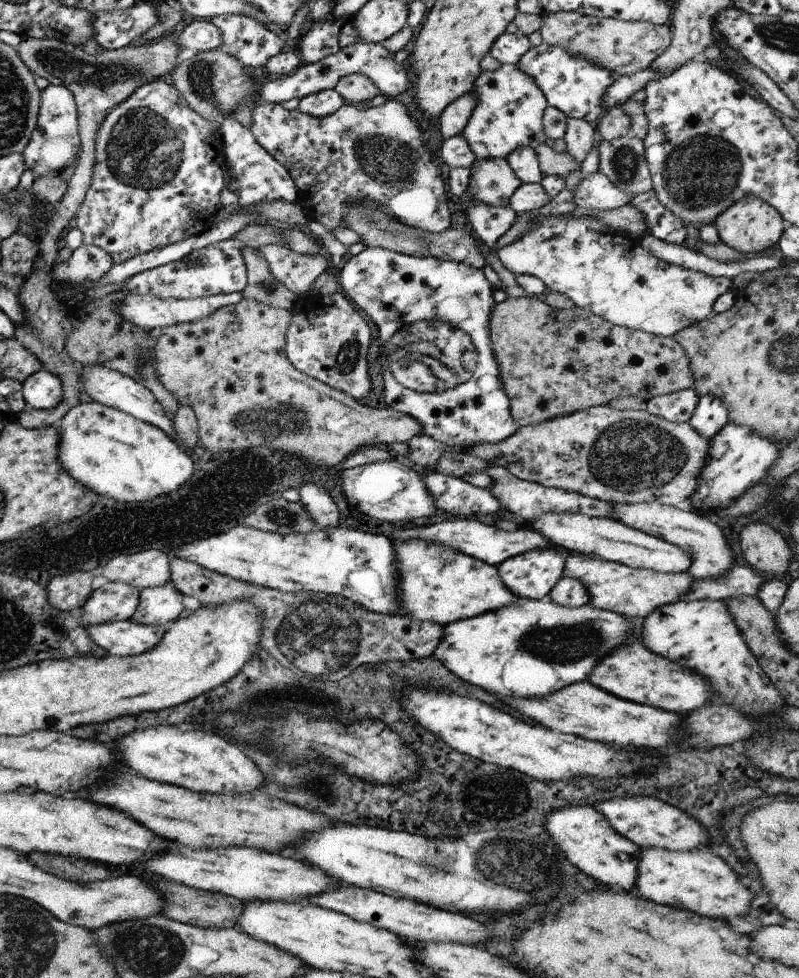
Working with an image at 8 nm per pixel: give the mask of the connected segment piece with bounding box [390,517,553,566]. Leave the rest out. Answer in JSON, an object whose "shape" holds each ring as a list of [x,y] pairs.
{"shape":[[[444,517],[444,521],[440,523],[406,529],[406,532],[404,530],[400,528],[398,532],[390,532],[391,540],[424,539],[434,544],[440,543],[444,548],[450,547],[456,552],[463,552],[494,566],[501,565],[505,560],[516,555],[553,547],[545,536],[542,536],[532,528],[528,528],[526,525],[520,526],[519,529],[513,532],[507,532],[496,528],[494,525],[483,524],[478,520],[473,520],[471,517],[468,517],[468,519],[466,517]]]}

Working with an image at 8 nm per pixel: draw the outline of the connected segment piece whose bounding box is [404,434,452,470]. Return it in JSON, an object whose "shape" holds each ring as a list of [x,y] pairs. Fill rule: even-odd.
{"shape":[[[424,434],[413,436],[409,440],[408,446],[409,452],[405,454],[404,461],[410,465],[420,464],[426,467],[426,470],[434,470],[439,456],[446,451],[452,450],[443,443],[439,443],[437,440]]]}

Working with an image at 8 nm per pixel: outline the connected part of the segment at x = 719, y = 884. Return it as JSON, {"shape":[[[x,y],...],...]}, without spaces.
{"shape":[[[650,847],[641,850],[638,863],[638,890],[644,898],[674,906],[680,910],[692,910],[708,918],[740,918],[750,912],[752,892],[742,884],[738,874],[718,856],[706,849],[669,851]]]}

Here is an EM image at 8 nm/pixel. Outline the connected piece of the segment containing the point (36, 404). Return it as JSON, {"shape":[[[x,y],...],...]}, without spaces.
{"shape":[[[44,368],[31,374],[21,385],[22,396],[29,408],[51,409],[61,403],[62,383],[55,374]]]}

